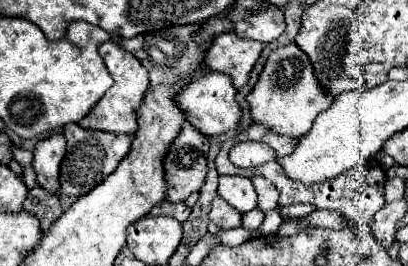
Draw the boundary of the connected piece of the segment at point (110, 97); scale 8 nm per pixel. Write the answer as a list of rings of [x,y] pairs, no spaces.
[[[105,41],[99,45],[99,55],[103,57],[111,77],[113,77],[113,87],[103,95],[101,101],[97,101],[97,105],[79,121],[81,127],[85,129],[97,129],[97,131],[109,131],[109,133],[125,133],[125,135],[133,135],[137,131],[137,117],[133,113],[133,107],[137,107],[141,103],[143,93],[149,87],[149,75],[147,69],[125,49],[121,49],[119,45],[115,45],[113,41]]]

